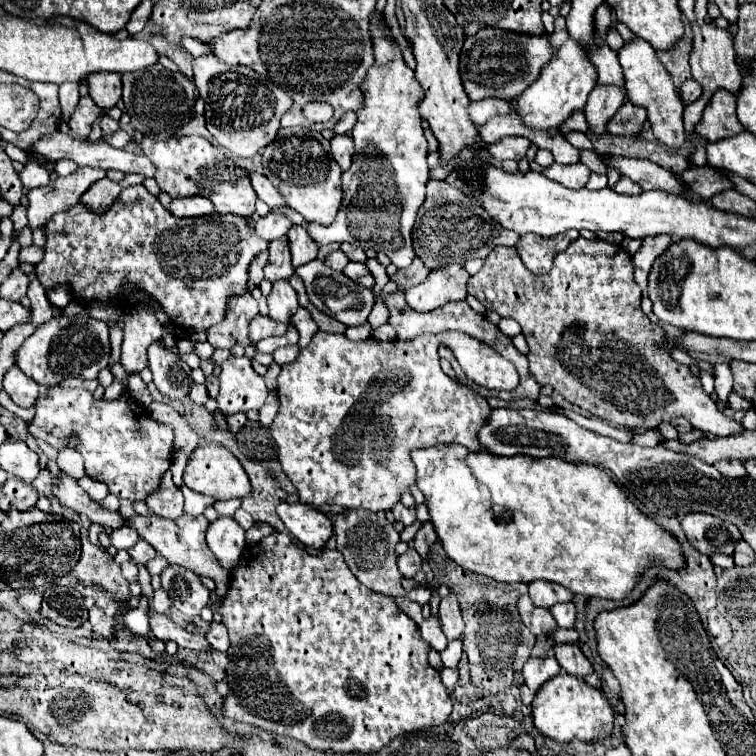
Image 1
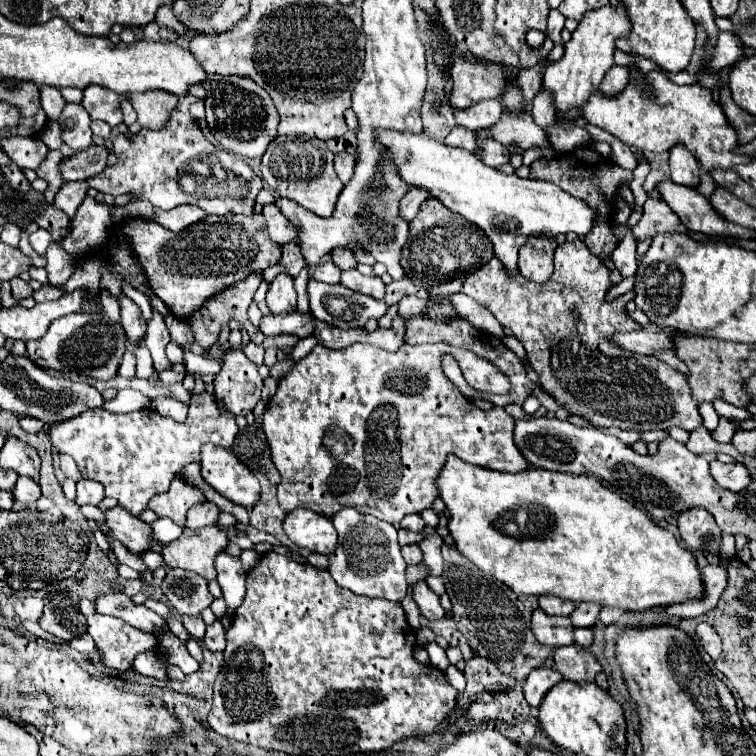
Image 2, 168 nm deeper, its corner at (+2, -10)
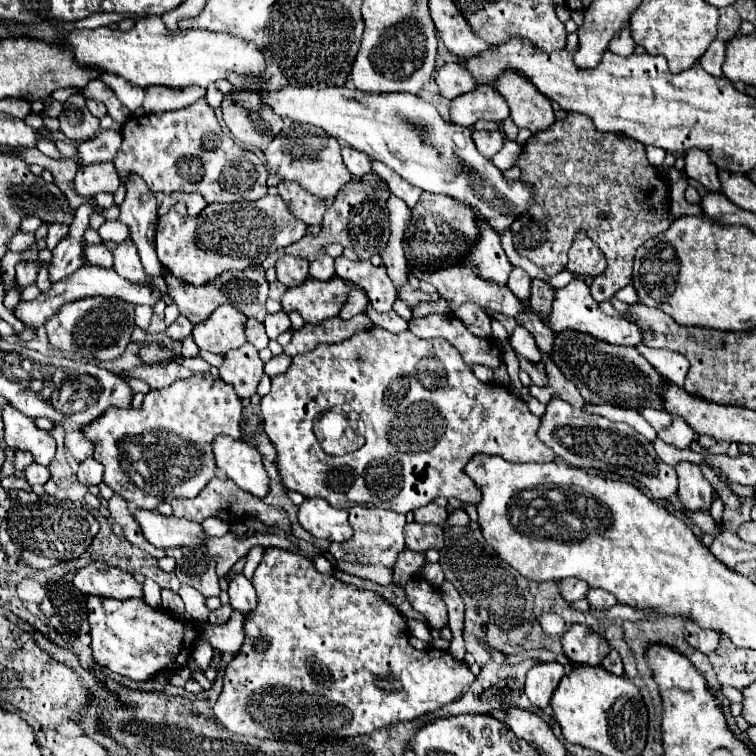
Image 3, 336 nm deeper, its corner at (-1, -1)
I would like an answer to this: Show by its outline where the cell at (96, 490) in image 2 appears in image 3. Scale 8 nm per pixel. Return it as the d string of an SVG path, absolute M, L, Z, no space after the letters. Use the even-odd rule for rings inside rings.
M84 459L78 467L78 481L84 485L100 485L102 483L102 465L96 459Z

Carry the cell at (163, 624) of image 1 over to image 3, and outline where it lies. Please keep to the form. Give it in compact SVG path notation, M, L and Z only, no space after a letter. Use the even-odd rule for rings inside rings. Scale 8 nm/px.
M92 561L86 567L80 567L74 575L74 587L88 595L128 599L142 597L142 585L126 571L118 567L106 567L106 563Z

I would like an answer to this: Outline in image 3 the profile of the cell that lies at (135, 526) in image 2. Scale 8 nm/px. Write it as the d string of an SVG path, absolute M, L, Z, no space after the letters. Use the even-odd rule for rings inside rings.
M134 511L136 521L142 527L144 537L154 547L204 547L206 543L206 531L200 523L194 523L190 519L176 519L176 517L164 517L156 511Z

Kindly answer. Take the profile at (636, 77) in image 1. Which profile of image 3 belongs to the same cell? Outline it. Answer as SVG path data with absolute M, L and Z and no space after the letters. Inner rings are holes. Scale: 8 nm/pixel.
M690 149L686 151L684 161L686 161L684 171L688 173L690 179L696 179L698 183L702 183L710 193L720 193L722 185L718 179L718 169L714 167L714 163L710 161L710 157L704 151Z

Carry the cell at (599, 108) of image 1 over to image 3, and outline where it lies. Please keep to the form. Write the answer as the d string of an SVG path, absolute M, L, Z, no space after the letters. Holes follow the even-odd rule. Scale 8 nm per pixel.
M630 25L622 27L622 31L618 31L614 35L614 39L608 43L608 49L616 55L622 55L622 57L628 57L634 53L634 39L632 39L632 31L630 31Z

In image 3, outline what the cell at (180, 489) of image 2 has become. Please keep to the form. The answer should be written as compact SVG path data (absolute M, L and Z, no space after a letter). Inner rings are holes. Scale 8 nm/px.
M214 477L202 491L198 497L194 499L172 499L172 509L174 509L174 517L184 517L184 519L192 519L202 523L206 517L218 517L226 523L238 523L244 521L248 517L256 517L258 521L262 521L268 527L278 527L282 531L286 531L290 535L290 519L286 515L286 511L274 507L274 505L266 505L262 499L252 497L250 493L242 491L236 487L236 483L232 483L230 479L220 479Z

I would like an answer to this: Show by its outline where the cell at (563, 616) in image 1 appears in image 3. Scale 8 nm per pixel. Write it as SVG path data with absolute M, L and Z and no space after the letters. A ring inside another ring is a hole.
M590 589L586 599L590 601L592 609L610 609L618 603L618 599L614 599L614 595L610 595L608 591L602 591L602 589Z

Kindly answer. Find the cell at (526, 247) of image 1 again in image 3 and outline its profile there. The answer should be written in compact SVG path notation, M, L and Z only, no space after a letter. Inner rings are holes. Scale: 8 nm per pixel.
M568 113L564 119L556 121L554 127L532 135L516 163L522 169L522 183L534 187L534 207L520 215L512 223L514 249L542 267L548 275L556 275L566 269L568 249L578 231L584 231L606 257L606 271L600 275L600 301L608 301L618 289L630 285L632 281L632 263L636 249L656 233L666 231L676 217L670 217L670 185L668 179L650 165L646 159L646 147L634 139L622 139L610 133L600 133L594 129L590 119L580 113Z

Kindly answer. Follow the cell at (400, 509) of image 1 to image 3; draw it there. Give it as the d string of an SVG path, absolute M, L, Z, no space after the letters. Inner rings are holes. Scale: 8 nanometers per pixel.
M428 503L426 507L418 507L418 511L414 511L414 519L418 523L444 525L448 519L448 511L444 507L438 507L436 503Z

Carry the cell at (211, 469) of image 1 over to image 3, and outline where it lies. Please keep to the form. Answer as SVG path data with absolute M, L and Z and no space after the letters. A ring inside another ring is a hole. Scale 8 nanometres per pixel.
M218 435L218 439L214 439L214 455L218 469L242 491L260 499L266 497L270 479L256 447L230 437L222 439L222 435Z

